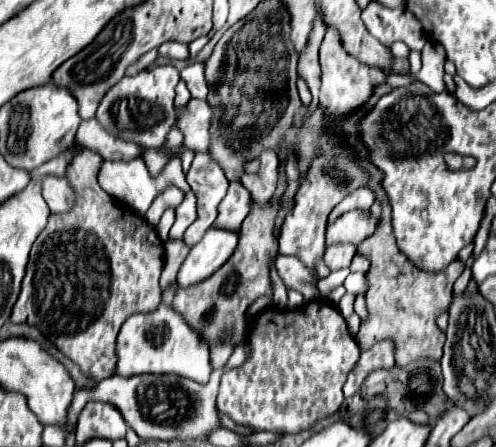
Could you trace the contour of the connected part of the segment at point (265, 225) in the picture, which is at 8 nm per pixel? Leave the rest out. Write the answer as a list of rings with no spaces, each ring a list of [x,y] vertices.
[[[252,202],[252,210],[242,222],[240,230],[240,244],[238,252],[230,258],[230,264],[226,264],[222,270],[218,270],[210,280],[200,282],[196,286],[176,288],[176,296],[172,300],[172,308],[180,312],[186,322],[204,336],[210,344],[220,336],[222,330],[230,330],[236,344],[242,342],[242,316],[246,314],[248,306],[262,294],[272,296],[270,276],[268,268],[278,256],[278,238],[272,234],[274,218],[278,214],[280,206],[268,204],[266,208]]]

